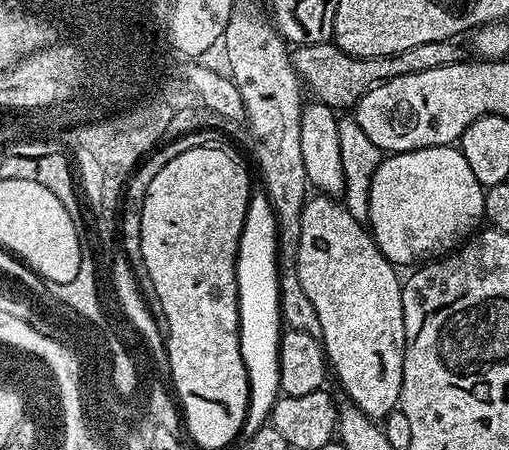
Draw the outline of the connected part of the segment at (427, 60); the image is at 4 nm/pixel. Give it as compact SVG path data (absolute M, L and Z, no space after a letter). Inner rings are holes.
M455 40L446 42L430 42L416 44L413 48L405 48L405 52L386 54L376 58L358 58L349 56L334 41L318 42L312 46L295 46L291 50L291 63L299 81L309 91L316 102L323 102L336 112L347 112L355 107L375 86L393 80L397 76L409 76L413 72L429 72L429 68L448 66L454 62L464 61L465 54Z

